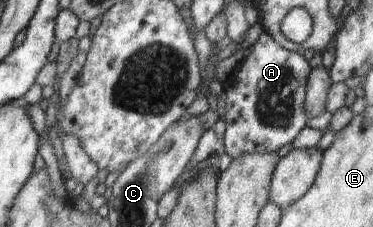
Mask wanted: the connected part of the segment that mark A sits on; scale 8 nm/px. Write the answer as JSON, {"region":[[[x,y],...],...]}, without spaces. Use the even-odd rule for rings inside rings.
{"region":[[[267,32],[251,47],[241,66],[222,83],[225,92],[224,152],[229,158],[241,154],[265,154],[291,144],[308,118],[305,114],[306,86],[312,68],[302,53],[281,48]]]}

